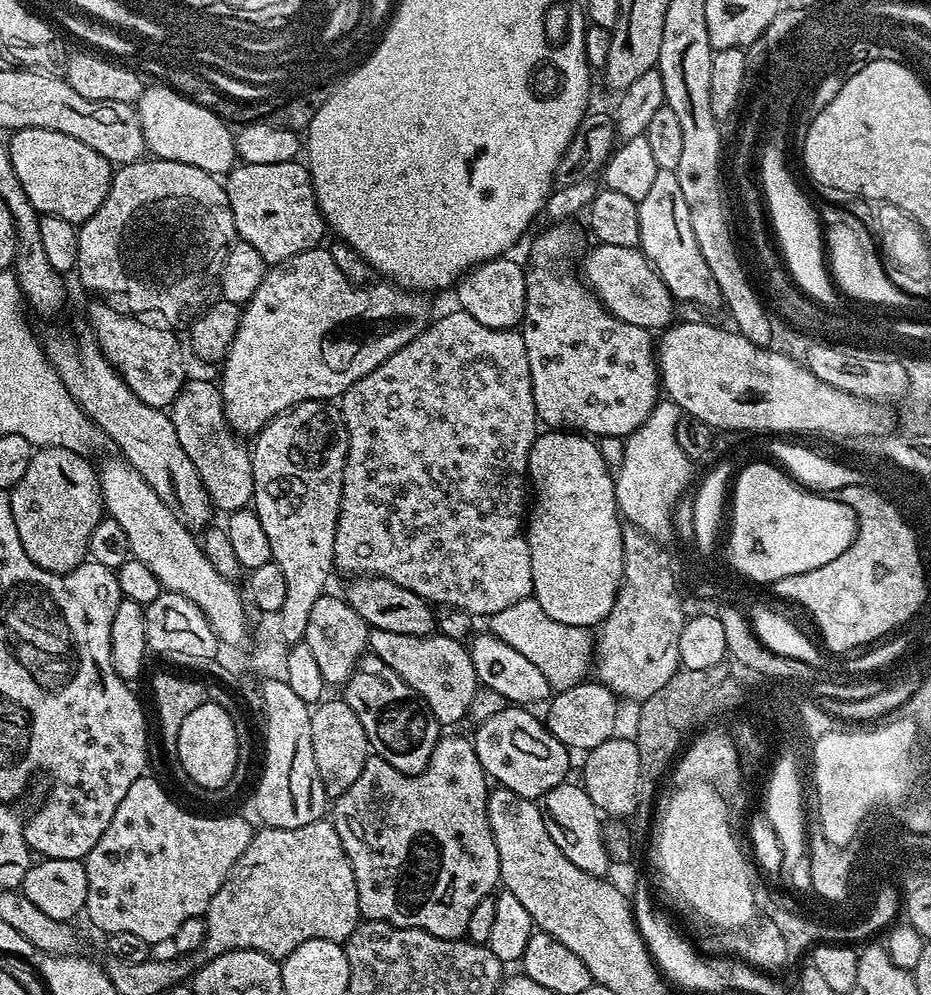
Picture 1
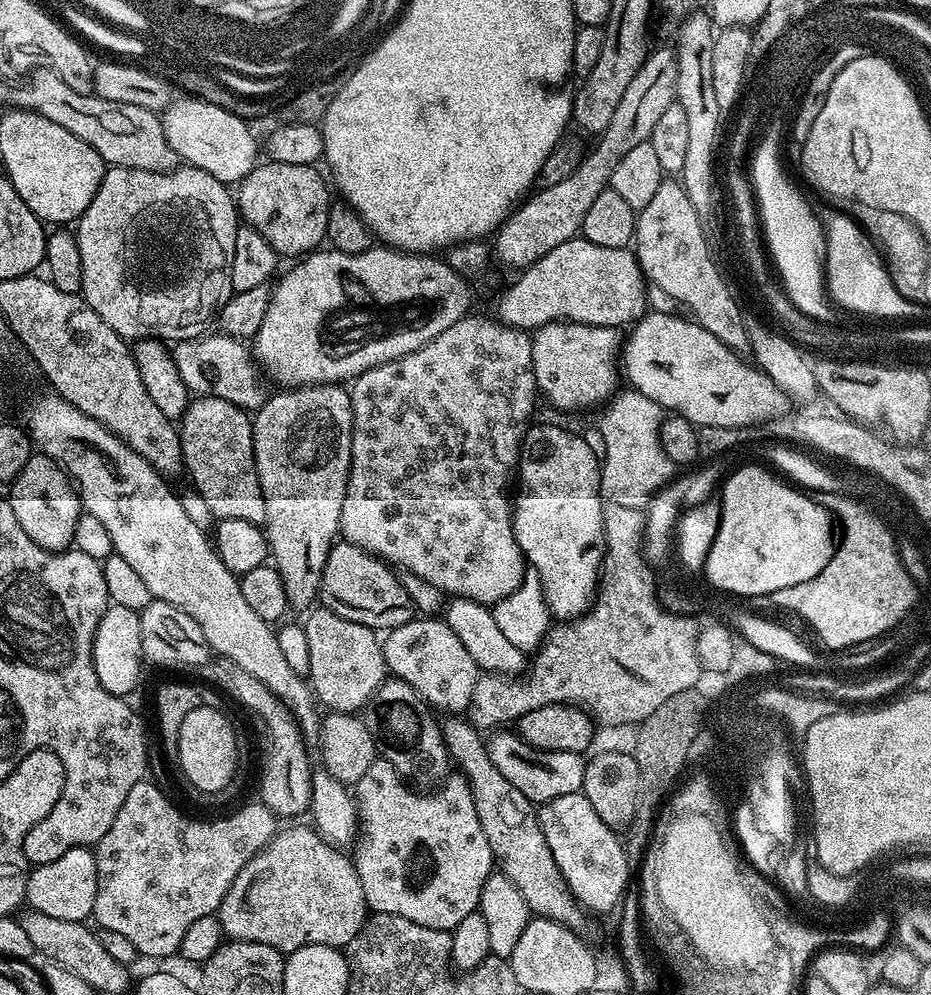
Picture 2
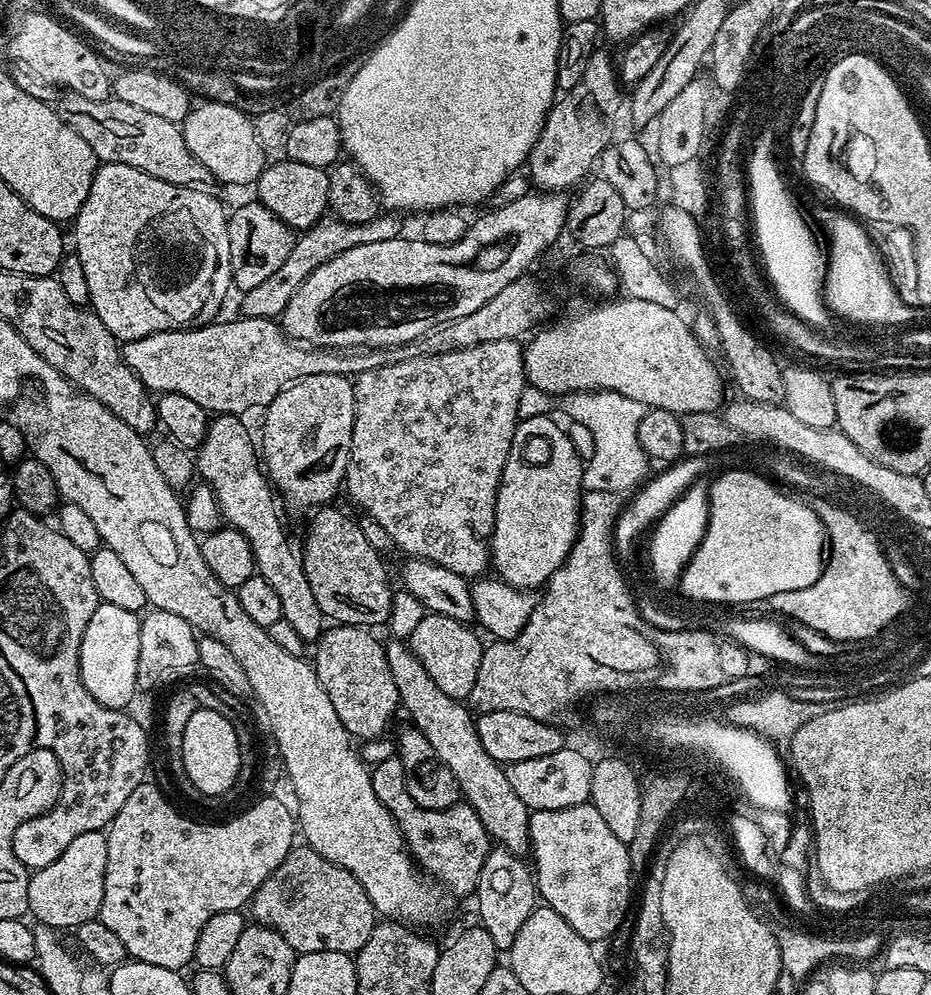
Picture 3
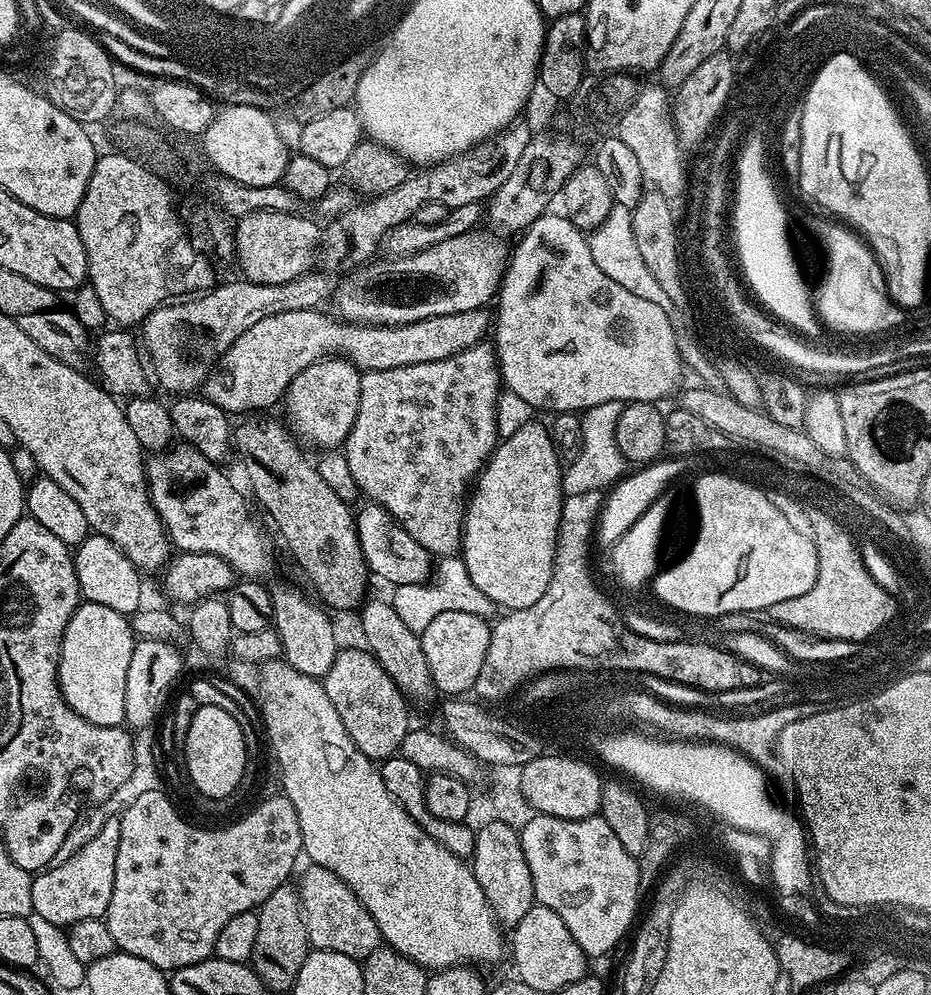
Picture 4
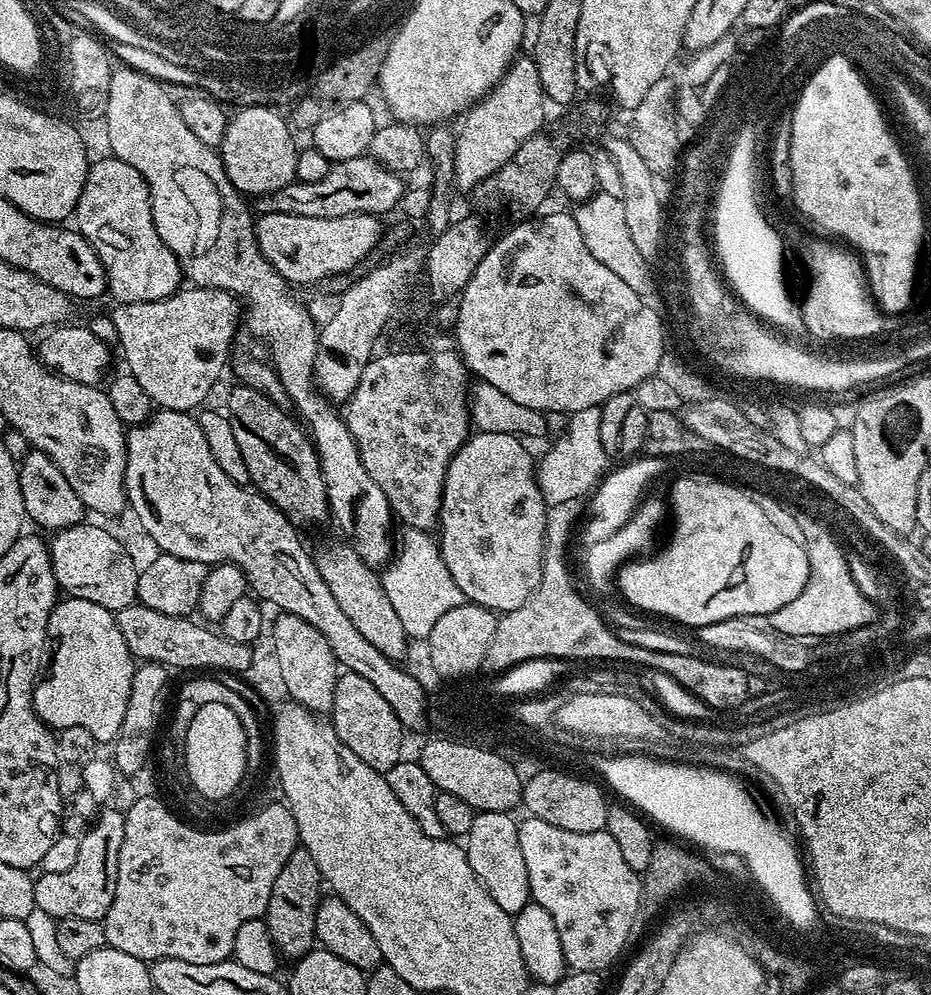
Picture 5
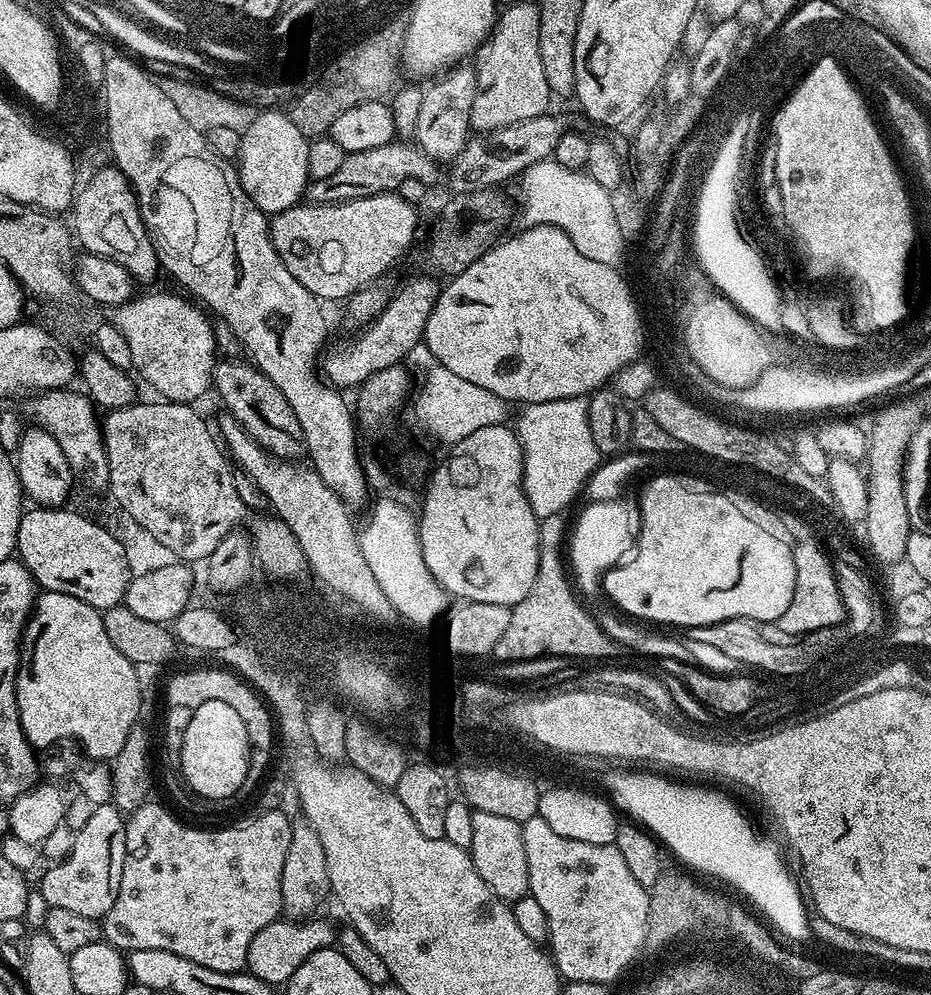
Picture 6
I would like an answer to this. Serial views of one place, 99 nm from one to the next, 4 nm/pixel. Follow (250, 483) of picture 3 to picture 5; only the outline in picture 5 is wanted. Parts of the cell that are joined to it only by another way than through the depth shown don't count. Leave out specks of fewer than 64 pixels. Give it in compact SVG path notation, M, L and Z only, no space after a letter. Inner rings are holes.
M280 612L274 622L274 647L289 697L317 714L331 713L334 690L342 668L328 639L314 626L310 626L310 622L289 612Z

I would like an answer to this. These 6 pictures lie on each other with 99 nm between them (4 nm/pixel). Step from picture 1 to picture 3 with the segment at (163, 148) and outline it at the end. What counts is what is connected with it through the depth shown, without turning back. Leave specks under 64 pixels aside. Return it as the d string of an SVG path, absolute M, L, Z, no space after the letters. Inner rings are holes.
M200 102L182 121L182 131L186 138L186 146L190 146L190 154L210 170L217 181L224 184L255 185L266 167L264 148L260 145L260 136L252 125L253 117L247 112L240 112L229 104Z

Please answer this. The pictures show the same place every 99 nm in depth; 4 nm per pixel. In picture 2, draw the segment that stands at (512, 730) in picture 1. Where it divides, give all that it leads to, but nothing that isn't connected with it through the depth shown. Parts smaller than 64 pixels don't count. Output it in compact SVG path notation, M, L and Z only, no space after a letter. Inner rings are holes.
M500 730L487 737L490 762L498 766L498 771L507 780L518 786L526 799L539 806L562 794L574 794L584 787L585 757L578 752L544 752L526 743L521 736L512 730ZM497 735L497 736L496 736ZM492 736L492 737L491 737Z

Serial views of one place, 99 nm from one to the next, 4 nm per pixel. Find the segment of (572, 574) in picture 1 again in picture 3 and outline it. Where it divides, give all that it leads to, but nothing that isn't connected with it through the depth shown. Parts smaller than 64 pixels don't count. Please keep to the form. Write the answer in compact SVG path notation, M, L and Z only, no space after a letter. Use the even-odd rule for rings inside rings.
M551 415L546 416L525 416L517 423L514 430L514 442L510 442L510 454L506 458L506 466L502 470L502 478L496 495L496 513L494 514L494 526L492 527L492 538L490 541L490 564L495 575L504 580L514 588L525 590L536 590L536 587L547 585L548 579L556 573L556 568L564 564L564 559L570 554L572 544L576 541L576 533L580 527L580 498L584 482L584 464L582 456L576 453L576 444L552 421Z

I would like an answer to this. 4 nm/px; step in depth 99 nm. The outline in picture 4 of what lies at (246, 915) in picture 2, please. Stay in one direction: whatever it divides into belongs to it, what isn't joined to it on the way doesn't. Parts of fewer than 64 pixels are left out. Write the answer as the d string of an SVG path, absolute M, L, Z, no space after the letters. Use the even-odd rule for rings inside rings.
M312 864L300 876L298 883L300 909L304 911L304 925L308 931L308 942L321 952L346 954L346 958L363 962L374 950L382 947L378 922L370 918L370 910L358 902L354 890L330 870Z

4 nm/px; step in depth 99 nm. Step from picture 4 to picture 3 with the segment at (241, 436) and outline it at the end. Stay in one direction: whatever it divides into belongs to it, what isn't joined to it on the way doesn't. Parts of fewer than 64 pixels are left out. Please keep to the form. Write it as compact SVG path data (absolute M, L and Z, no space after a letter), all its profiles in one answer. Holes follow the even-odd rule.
M336 506L321 507L311 516L304 536L302 563L306 582L314 590L314 602L318 602L324 617L340 626L387 625L392 615L394 587L388 581L383 558L376 553L367 534Z

